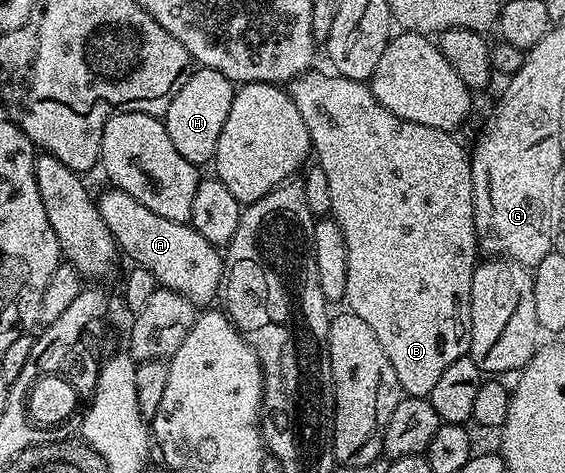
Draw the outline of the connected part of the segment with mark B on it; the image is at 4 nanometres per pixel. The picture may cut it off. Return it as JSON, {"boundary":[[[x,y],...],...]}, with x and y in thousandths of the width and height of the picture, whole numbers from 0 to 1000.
{"boundary":[[[556,146],[540,159],[526,159],[510,178],[510,199],[524,230],[531,230],[531,247],[538,247],[538,264],[545,264],[549,309],[559,330],[561,351],[573,357],[573,374],[581,374],[581,408],[588,408],[584,455],[602,476],[609,493],[609,510],[616,518],[616,611],[611,638],[618,655],[625,658],[630,670],[639,670],[658,696],[658,704],[665,704],[665,721],[673,721],[687,763],[694,763],[694,780],[701,780],[701,797],[713,829],[726,839],[754,839],[759,837],[765,814],[772,814],[775,799],[786,791],[786,780],[793,780],[800,763],[807,763],[832,740],[832,605],[842,550],[850,539],[839,474],[832,328],[827,313],[823,319],[802,294],[805,288],[798,279],[715,256],[701,247],[701,239],[680,230],[680,222],[665,214],[665,205],[646,173],[619,169],[596,154],[582,156],[568,159],[561,146]]]}

